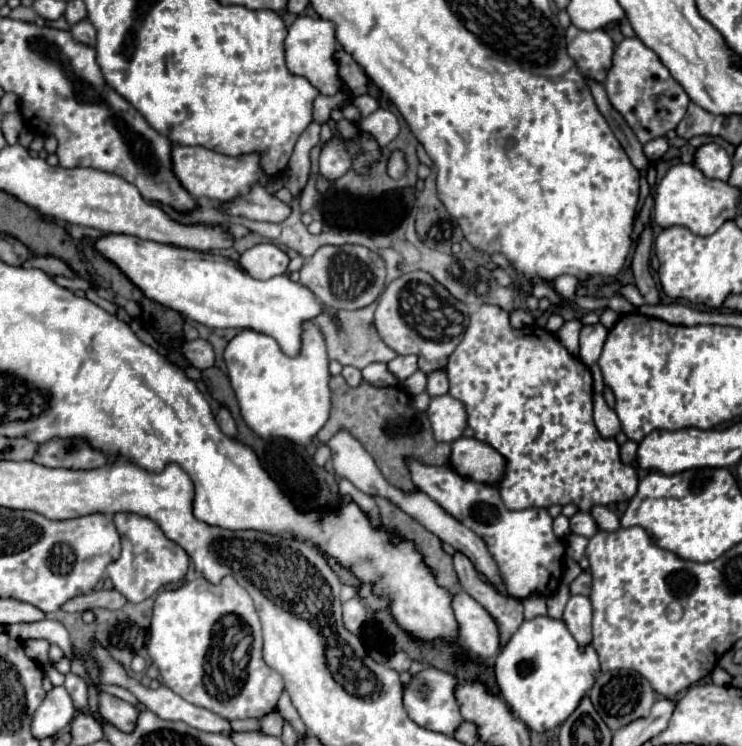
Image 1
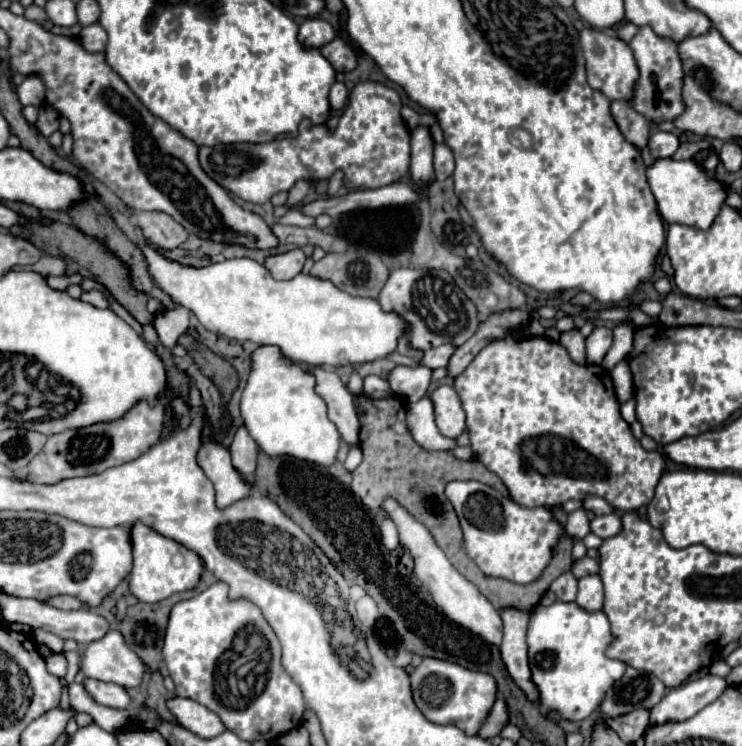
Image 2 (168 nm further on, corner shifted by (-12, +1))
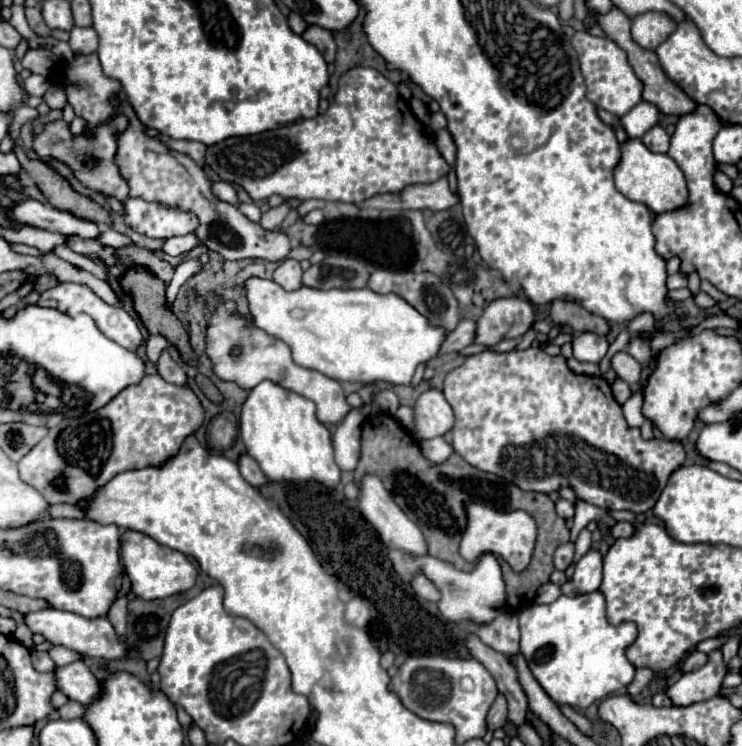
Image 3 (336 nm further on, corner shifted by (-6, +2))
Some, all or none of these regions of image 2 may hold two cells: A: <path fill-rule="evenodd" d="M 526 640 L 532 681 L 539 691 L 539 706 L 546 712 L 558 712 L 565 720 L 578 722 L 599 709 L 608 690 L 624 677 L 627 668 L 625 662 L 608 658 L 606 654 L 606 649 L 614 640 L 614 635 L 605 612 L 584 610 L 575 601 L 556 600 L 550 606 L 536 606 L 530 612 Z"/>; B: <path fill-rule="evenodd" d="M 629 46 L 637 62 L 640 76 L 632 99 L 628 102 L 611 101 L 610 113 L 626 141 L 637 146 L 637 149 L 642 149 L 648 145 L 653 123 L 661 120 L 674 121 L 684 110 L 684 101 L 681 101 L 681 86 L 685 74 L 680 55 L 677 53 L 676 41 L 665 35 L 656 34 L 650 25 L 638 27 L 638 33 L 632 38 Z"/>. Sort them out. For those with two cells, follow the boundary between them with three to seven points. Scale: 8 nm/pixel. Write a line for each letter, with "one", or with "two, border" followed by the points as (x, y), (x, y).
A: one
B: two, border (629, 101), (639, 113), (652, 123)

